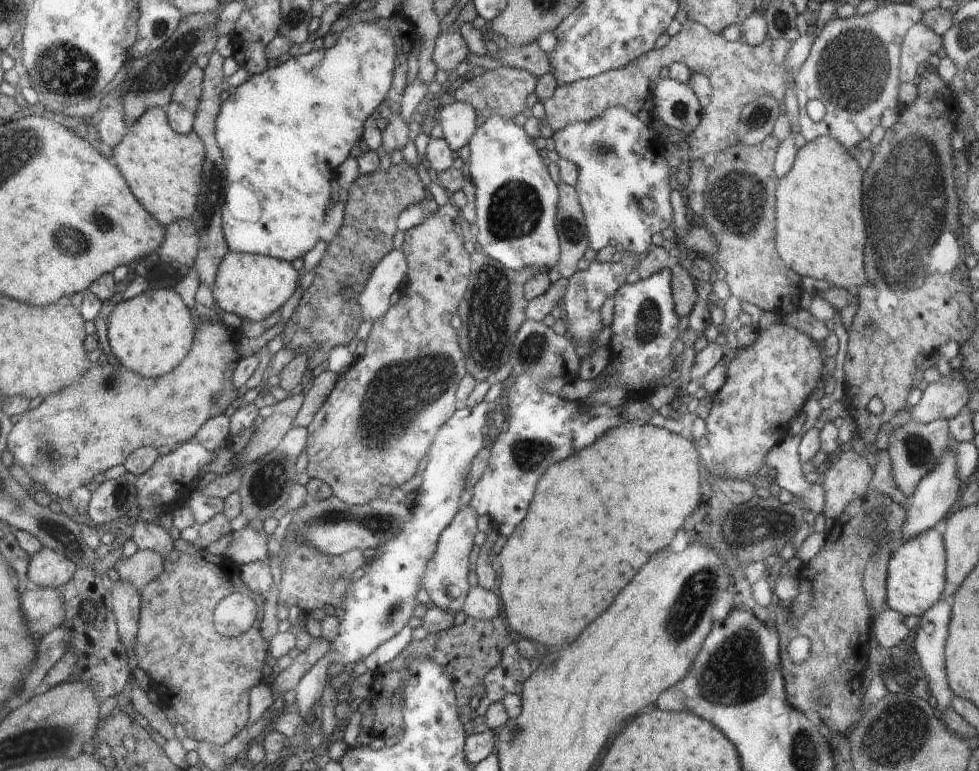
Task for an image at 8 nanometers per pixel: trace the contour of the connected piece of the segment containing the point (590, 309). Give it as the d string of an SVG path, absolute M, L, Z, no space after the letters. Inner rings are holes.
M632 254L624 256L620 262L599 262L594 260L584 271L578 271L573 277L568 278L568 285L564 290L564 312L566 313L567 337L572 342L580 343L590 340L600 328L600 306L606 302L608 296L614 296L620 286L626 282L628 274L634 268Z

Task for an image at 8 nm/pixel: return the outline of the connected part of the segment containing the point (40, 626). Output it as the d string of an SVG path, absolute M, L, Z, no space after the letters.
M30 588L22 592L22 610L31 635L40 638L65 621L65 600L59 589Z

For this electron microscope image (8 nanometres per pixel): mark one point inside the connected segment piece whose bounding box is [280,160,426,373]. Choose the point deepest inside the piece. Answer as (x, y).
(375, 202)

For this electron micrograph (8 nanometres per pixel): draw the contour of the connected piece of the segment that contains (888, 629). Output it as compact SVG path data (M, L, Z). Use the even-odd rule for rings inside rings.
M884 608L884 610L871 623L871 632L876 635L878 642L884 648L901 647L908 638L908 626L904 623L904 615Z

